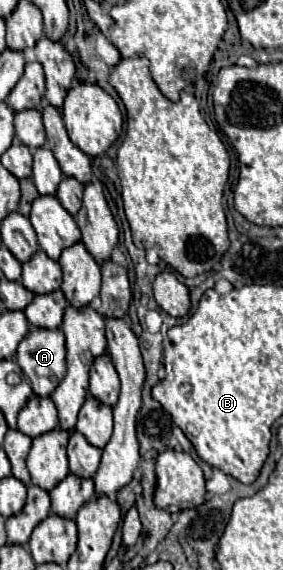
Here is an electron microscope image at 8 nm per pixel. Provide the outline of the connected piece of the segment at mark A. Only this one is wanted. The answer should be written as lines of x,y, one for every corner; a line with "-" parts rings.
31,328
23,338
23,344
17,348
17,364
21,366
23,374
31,382
31,388
37,396
49,396
57,384
65,376
65,336
61,328
51,332
49,328

